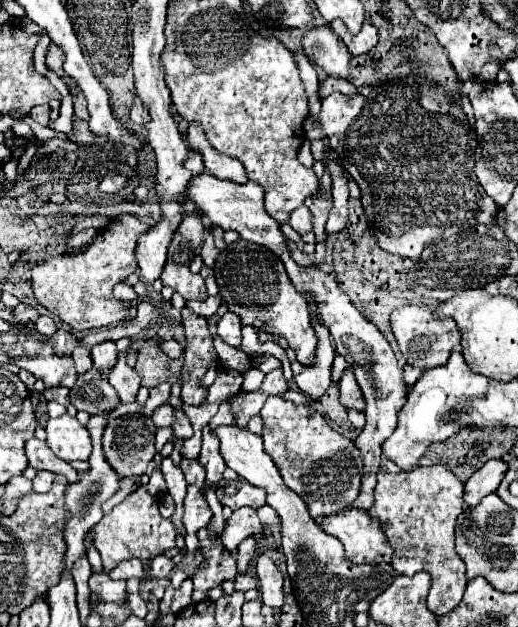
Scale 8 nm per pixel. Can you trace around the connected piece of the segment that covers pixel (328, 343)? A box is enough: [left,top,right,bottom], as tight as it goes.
[291,321,335,401]

